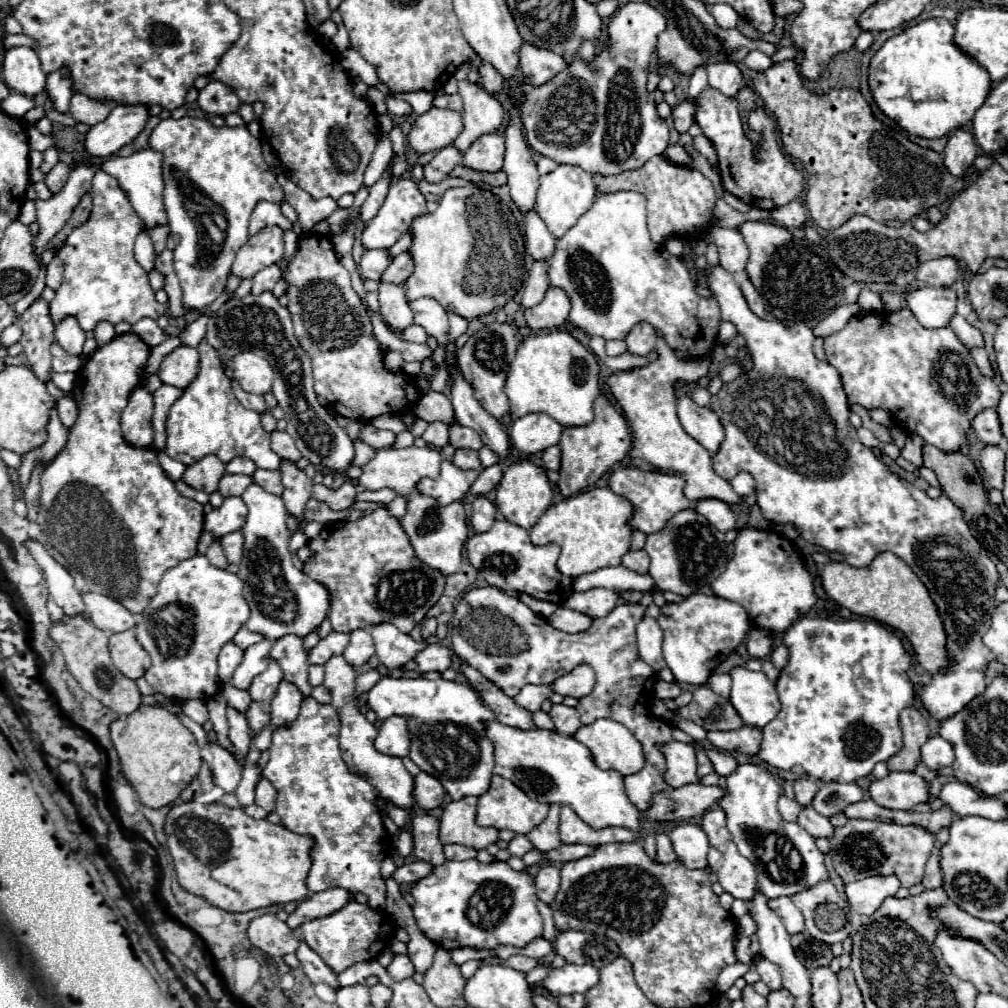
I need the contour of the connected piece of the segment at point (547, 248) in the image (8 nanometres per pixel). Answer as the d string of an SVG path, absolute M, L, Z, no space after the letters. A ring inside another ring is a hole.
M537 211L525 213L525 240L527 241L527 253L533 259L549 259L555 251L555 237L549 233L543 219L537 215Z

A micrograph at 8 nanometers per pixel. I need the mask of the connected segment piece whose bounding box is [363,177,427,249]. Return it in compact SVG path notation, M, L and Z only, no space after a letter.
M399 177L393 179L391 187L389 187L389 195L383 203L383 207L379 209L379 213L367 223L365 231L363 231L363 247L365 249L389 249L393 247L393 243L411 229L411 223L427 213L427 201L421 195L421 191L417 189L417 183L411 177Z

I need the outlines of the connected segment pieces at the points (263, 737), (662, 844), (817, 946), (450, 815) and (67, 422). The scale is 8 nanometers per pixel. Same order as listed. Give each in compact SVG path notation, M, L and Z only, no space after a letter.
M263 727L263 729L253 737L253 749L259 749L259 751L269 749L269 745L271 745L271 735L273 735L273 731L271 731L269 727Z
M665 833L655 835L655 839L657 839L657 859L659 859L661 863L671 863L671 861L675 861L677 857L675 857L671 839L669 839Z
M797 933L791 937L793 949L797 959L807 967L807 969L817 969L817 967L825 967L831 963L833 953L831 947L823 941L813 939L809 933Z
M463 797L459 801L451 801L445 807L445 815L441 815L439 839L443 843L459 843L473 849L485 849L487 845L497 841L495 827L479 827L475 823L477 797Z
M63 395L57 399L57 413L59 413L59 419L65 427L71 427L75 423L75 417L77 417L77 405L75 405L75 399L69 397L69 395Z

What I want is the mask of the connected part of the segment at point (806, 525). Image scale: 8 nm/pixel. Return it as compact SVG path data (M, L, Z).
M721 265L707 269L707 285L721 305L721 319L733 323L737 331L743 333L753 357L753 369L749 373L725 383L719 393L711 397L711 409L719 415L725 429L725 439L713 455L715 473L727 481L737 473L753 475L757 481L757 505L765 519L771 523L793 523L805 541L819 545L829 553L843 555L845 563L853 567L867 567L885 551L895 553L913 567L939 607L949 635L947 651L955 661L949 673L933 675L933 681L921 689L921 703L937 721L951 719L987 687L985 669L991 651L985 647L983 635L991 625L991 613L997 605L995 585L999 573L995 563L971 535L963 511L949 497L939 495L937 499L931 499L913 483L891 473L887 465L855 437L857 429L849 423L849 405L841 377L833 365L819 361L813 355L815 333L809 325L803 321L785 325L779 319L757 317L749 309L735 275Z

